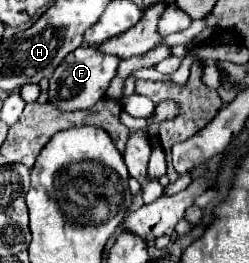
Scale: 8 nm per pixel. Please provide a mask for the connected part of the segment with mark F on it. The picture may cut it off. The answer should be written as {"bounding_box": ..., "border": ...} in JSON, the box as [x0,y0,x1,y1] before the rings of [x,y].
{"bounding_box":[49,46,119,112],"border":[[[81,46],[77,52],[71,52],[63,62],[57,72],[49,78],[49,104],[53,104],[61,112],[73,112],[73,110],[87,110],[91,108],[97,100],[103,98],[107,86],[111,84],[115,72],[117,72],[119,60],[117,56],[103,54],[101,50],[93,46]]]}

